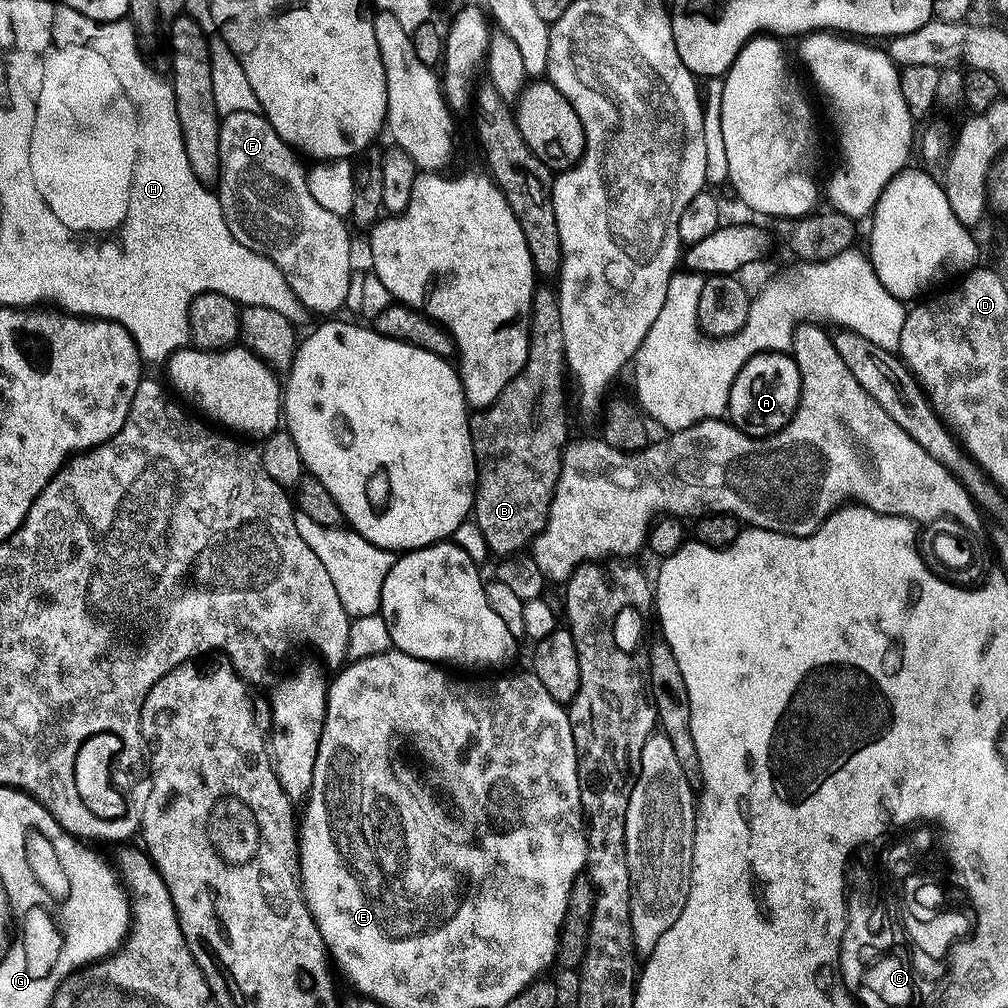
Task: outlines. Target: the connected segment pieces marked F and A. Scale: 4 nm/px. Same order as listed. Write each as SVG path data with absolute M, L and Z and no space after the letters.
M260 112L230 114L221 119L218 195L224 217L230 226L230 234L234 234L234 238L242 242L246 250L274 262L309 313L317 312L324 316L320 318L332 318L339 313L336 311L345 307L349 297L354 271L352 236L348 233L349 225L345 217L330 214L330 210L325 210L314 199L314 194L310 194L308 172L300 165L299 159L301 157L292 145L276 133L267 116Z
M761 351L745 364L729 394L727 415L747 436L776 436L796 416L802 394L802 378L791 355Z

